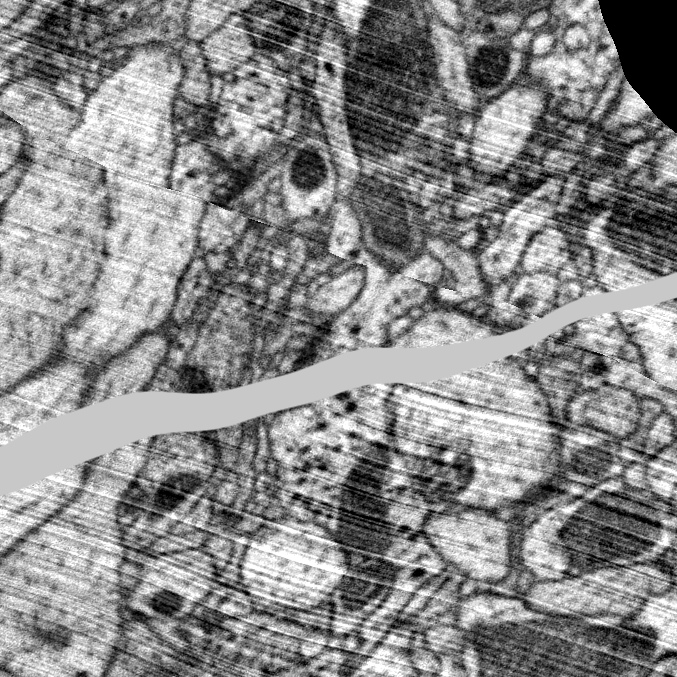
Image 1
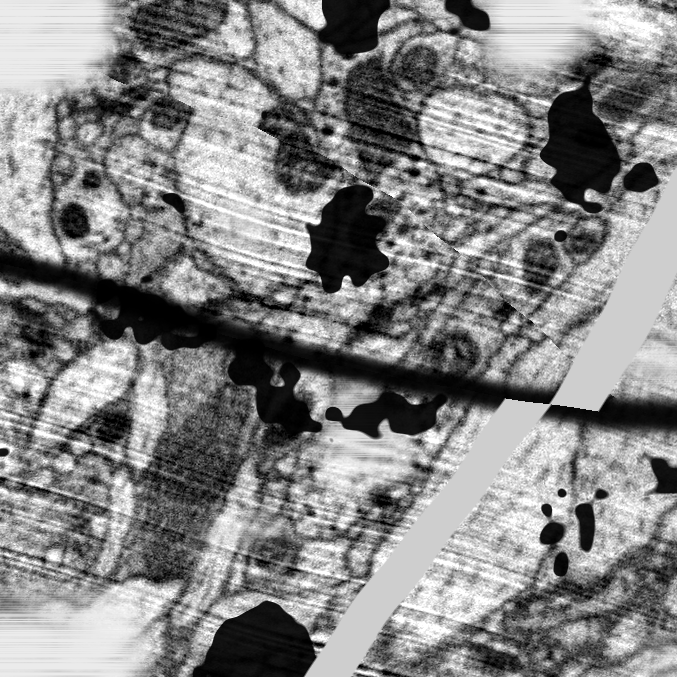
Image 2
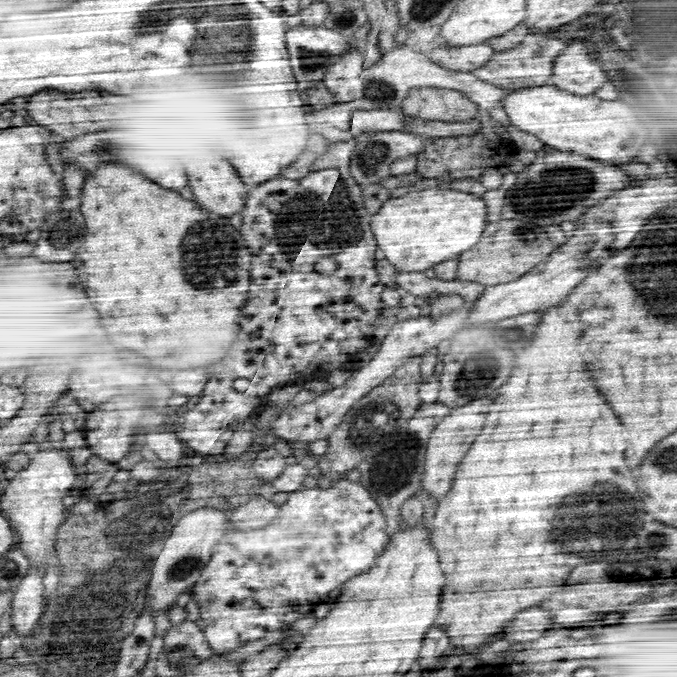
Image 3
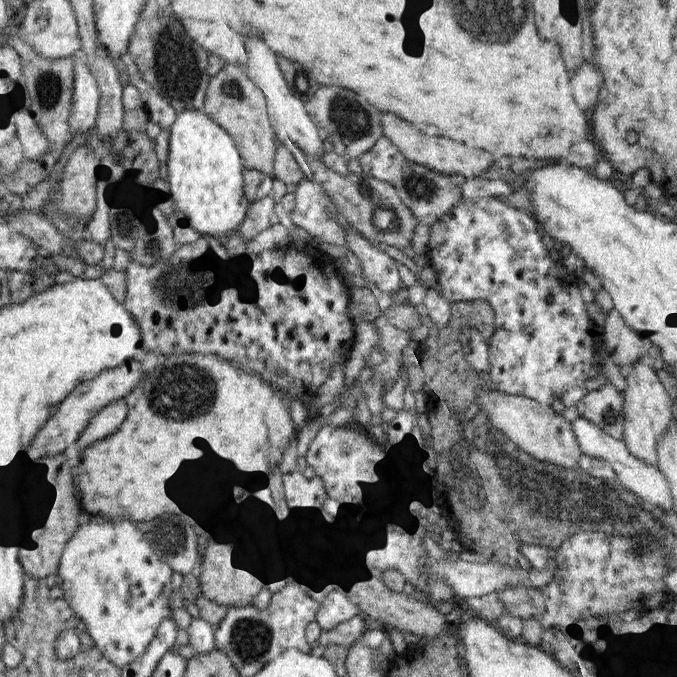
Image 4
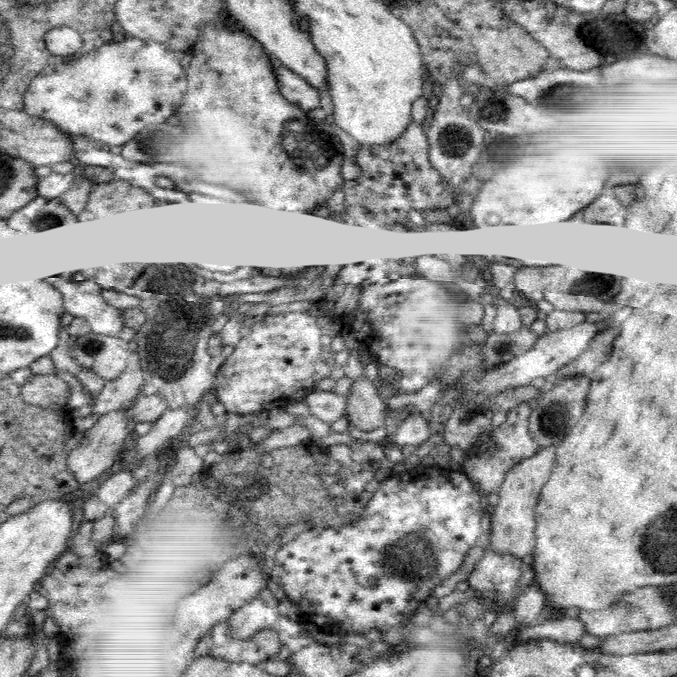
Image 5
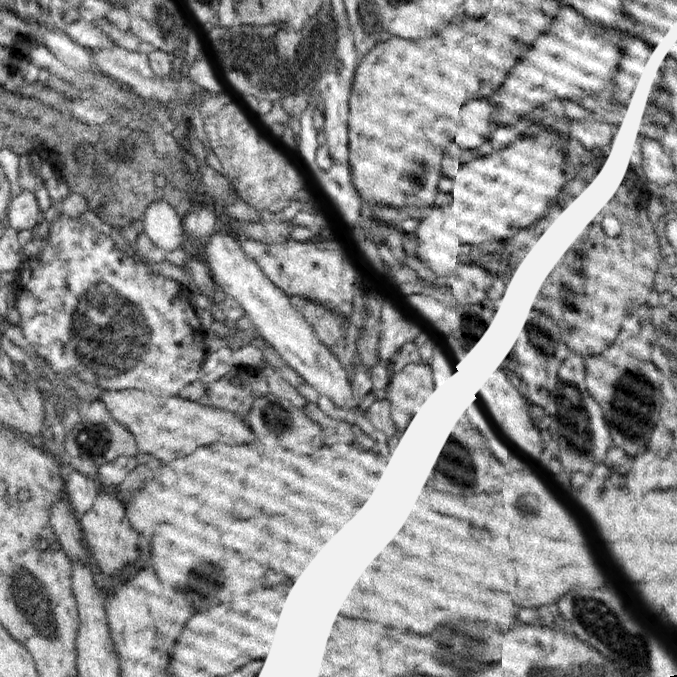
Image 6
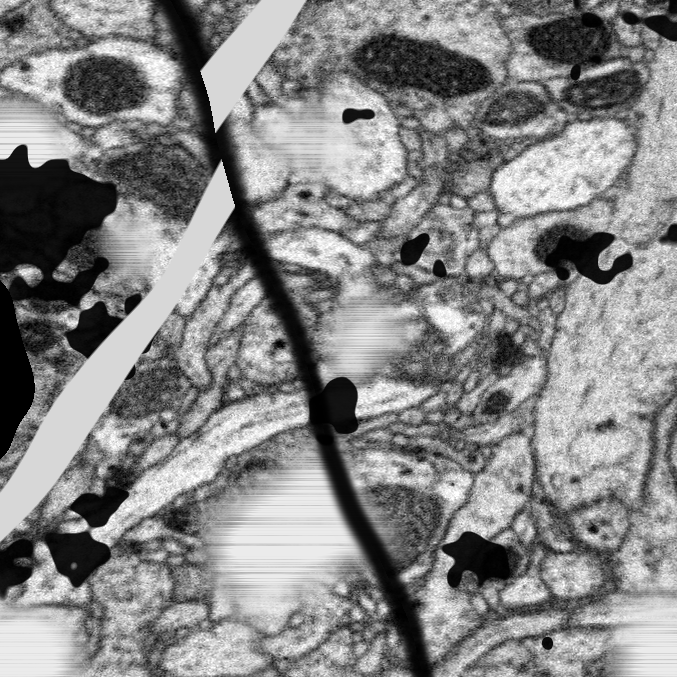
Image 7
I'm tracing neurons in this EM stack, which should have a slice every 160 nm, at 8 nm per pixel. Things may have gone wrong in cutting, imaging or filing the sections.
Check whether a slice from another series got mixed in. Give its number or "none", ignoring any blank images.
none

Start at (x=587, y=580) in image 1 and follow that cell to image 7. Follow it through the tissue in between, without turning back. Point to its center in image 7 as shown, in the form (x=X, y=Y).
(x=102, y=0)

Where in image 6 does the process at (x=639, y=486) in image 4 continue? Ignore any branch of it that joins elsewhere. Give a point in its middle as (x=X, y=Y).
(x=23, y=214)

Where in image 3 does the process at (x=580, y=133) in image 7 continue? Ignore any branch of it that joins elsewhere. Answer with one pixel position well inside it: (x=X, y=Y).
(x=427, y=226)

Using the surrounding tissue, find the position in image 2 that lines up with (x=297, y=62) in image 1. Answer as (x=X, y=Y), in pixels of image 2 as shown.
(x=280, y=519)

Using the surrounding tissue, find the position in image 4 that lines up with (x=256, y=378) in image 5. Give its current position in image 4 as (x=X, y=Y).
(x=357, y=469)

